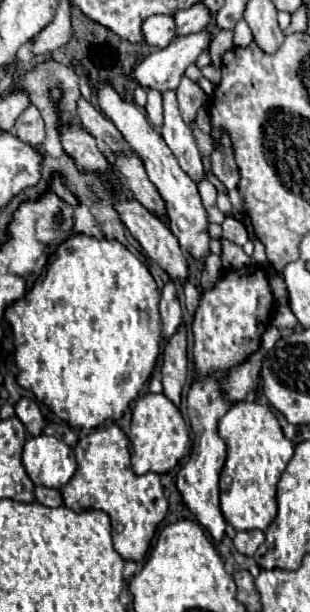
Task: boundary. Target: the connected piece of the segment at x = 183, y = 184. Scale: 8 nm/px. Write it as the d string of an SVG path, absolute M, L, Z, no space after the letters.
M105 81L97 83L95 91L97 91L97 97L99 97L99 107L101 107L103 115L113 121L113 125L121 131L121 135L131 145L131 149L143 159L151 183L157 187L159 195L165 201L167 215L169 215L169 229L179 239L179 245L183 249L187 249L195 259L207 257L209 255L207 213L203 209L203 203L201 203L195 181L191 181L191 177L187 177L187 173L183 173L179 169L179 163L175 161L171 149L167 149L167 145L163 145L163 137L149 125L147 117L141 113L141 109L137 105L123 101L119 97L119 93L111 87L111 83L105 83Z

